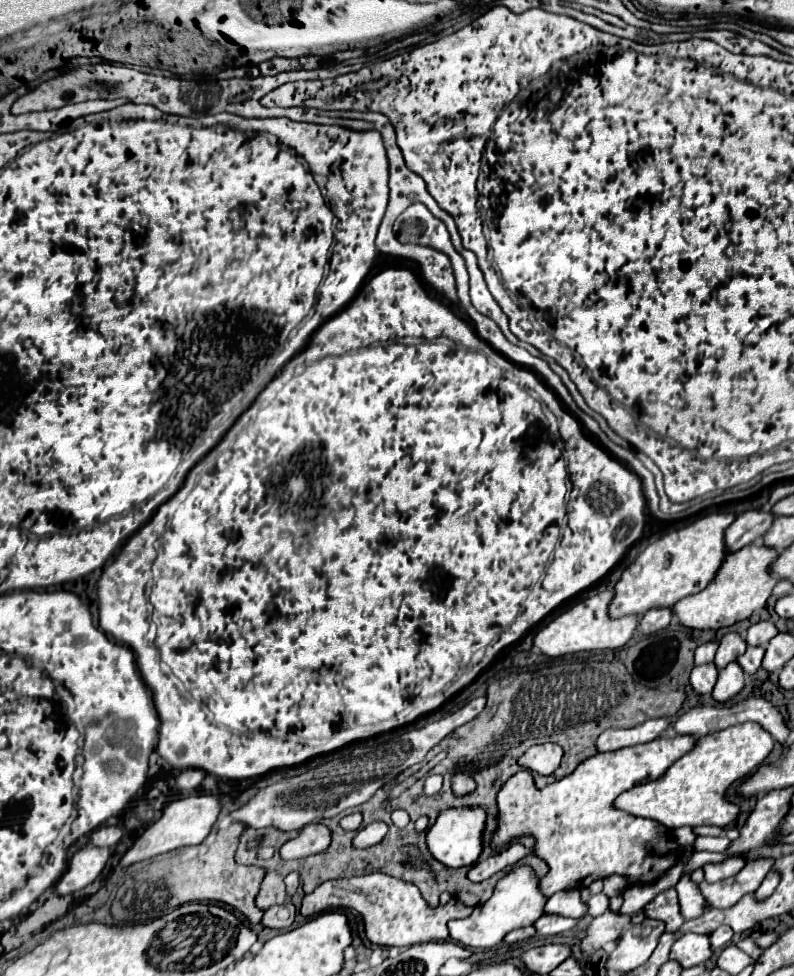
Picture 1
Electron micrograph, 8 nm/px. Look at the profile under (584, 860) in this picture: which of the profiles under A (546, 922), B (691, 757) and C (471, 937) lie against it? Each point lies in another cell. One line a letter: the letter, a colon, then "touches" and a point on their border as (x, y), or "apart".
A: apart
B: touches (646, 782)
C: touches (542, 890)

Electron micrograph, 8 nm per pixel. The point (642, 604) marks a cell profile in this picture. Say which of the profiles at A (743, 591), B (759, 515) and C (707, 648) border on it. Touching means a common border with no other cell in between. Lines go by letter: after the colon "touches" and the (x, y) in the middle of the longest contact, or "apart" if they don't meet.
A: touches (706, 586)
B: touches (724, 534)
C: apart

